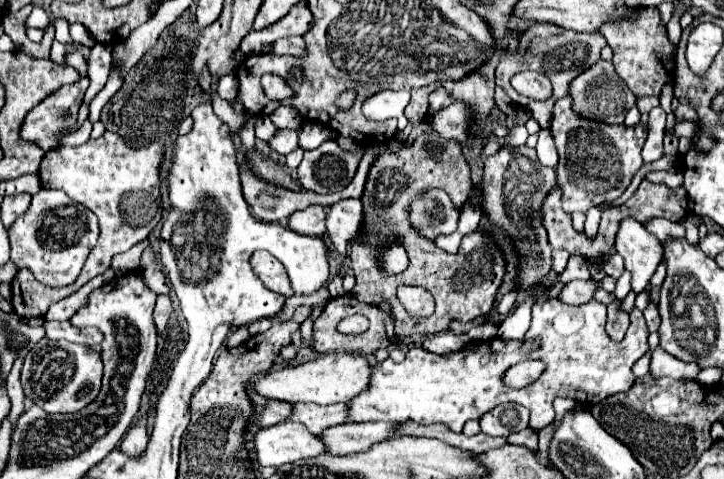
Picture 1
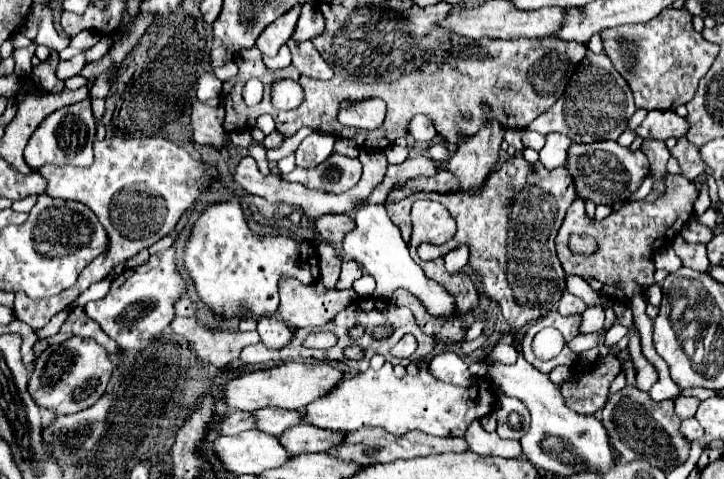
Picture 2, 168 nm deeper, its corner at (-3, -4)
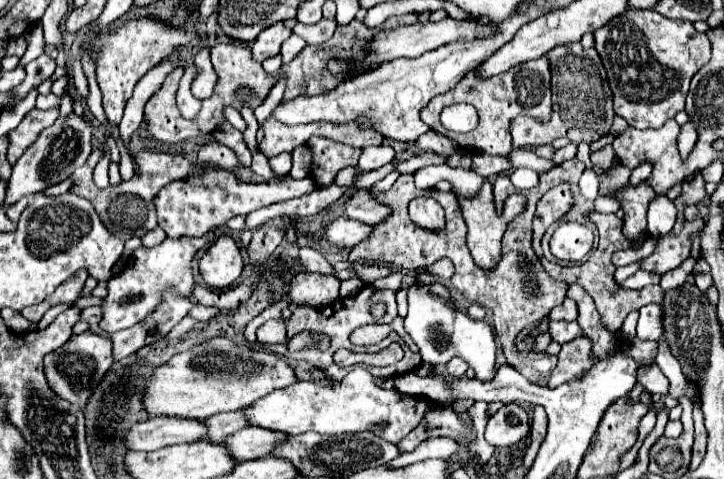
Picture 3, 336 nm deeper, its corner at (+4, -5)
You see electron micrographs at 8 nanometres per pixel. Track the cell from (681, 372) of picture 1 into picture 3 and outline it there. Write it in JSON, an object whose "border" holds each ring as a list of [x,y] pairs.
{"border":[[[653,365],[651,369],[643,369],[643,373],[639,375],[639,383],[649,391],[649,393],[659,393],[665,395],[669,391],[669,381],[665,379],[665,375],[661,373],[661,369],[657,365]]]}

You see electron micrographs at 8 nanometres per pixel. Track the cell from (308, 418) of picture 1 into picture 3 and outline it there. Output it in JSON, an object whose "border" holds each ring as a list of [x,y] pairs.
{"border":[[[239,411],[211,415],[209,419],[203,419],[203,423],[207,425],[207,433],[205,433],[205,437],[201,437],[201,441],[207,441],[207,443],[211,443],[211,441],[219,443],[227,435],[247,427],[247,421],[243,419],[243,415]]]}

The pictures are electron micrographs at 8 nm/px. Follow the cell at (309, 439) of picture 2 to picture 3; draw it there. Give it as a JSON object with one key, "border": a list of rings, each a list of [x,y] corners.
{"border":[[[245,427],[233,435],[229,435],[223,443],[229,455],[237,461],[245,459],[259,459],[271,453],[271,449],[281,443],[287,435],[269,431],[269,429],[259,429],[259,427]]]}

